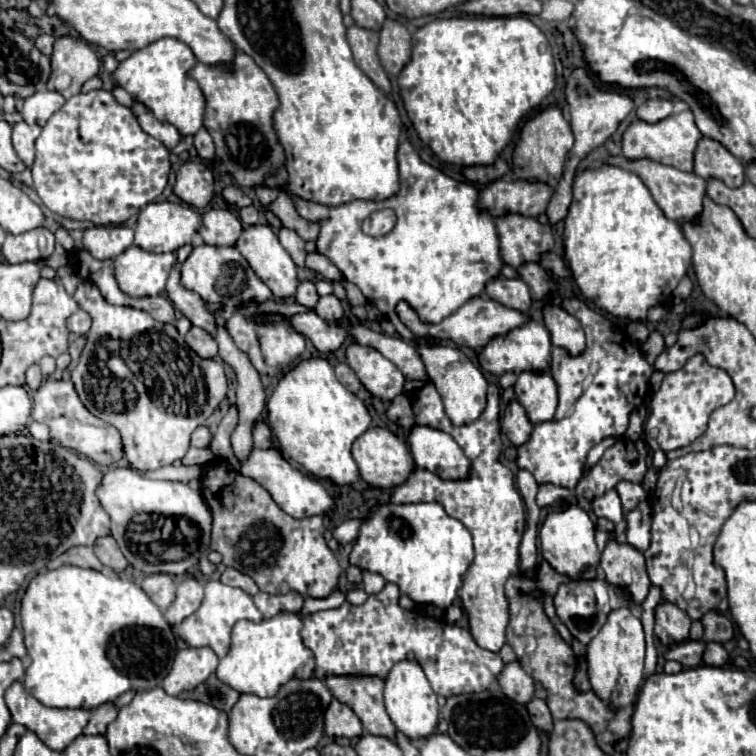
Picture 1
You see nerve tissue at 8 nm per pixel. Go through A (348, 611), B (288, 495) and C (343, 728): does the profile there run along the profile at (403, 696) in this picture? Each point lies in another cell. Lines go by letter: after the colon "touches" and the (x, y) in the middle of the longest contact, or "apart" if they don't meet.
A: touches (423, 673)
B: apart
C: apart

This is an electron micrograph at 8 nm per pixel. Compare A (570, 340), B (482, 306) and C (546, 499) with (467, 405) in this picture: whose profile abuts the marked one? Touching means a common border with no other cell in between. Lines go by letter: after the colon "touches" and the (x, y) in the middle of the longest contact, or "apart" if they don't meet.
A: apart
B: touches (439, 341)
C: apart

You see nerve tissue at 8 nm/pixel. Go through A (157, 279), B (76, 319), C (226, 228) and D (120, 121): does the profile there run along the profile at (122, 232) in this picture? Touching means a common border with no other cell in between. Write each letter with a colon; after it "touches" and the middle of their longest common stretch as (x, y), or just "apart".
A: touches (123, 251)
B: apart
C: apart
D: touches (111, 224)

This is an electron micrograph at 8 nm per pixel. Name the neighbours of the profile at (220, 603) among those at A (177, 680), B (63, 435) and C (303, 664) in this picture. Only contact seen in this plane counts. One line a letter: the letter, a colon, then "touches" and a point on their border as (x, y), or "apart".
A: touches (207, 647)
B: apart
C: touches (231, 633)

